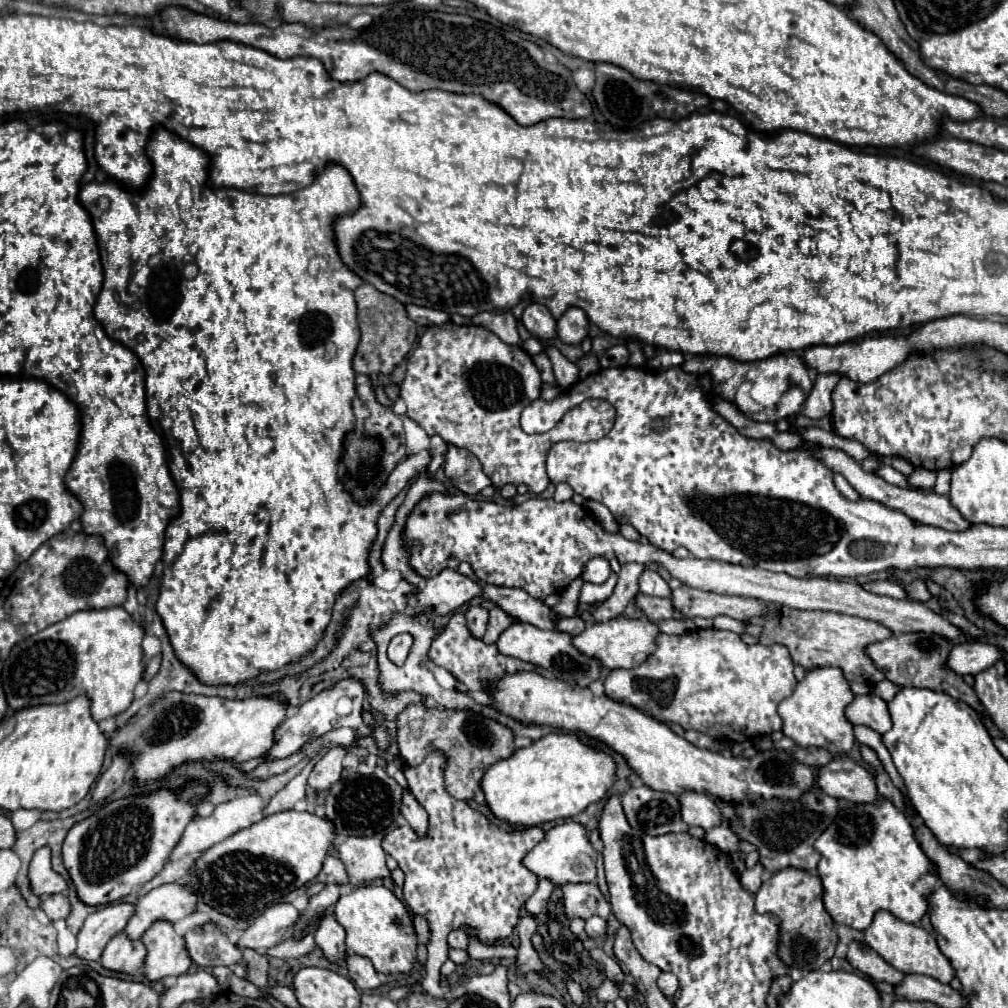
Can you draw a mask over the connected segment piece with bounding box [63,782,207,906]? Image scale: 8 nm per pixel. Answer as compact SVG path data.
M191 782L179 792L157 790L153 794L109 802L87 820L77 822L63 842L63 862L75 884L77 898L87 906L111 904L149 882L165 866L185 826L195 818L195 808L205 794L207 786Z

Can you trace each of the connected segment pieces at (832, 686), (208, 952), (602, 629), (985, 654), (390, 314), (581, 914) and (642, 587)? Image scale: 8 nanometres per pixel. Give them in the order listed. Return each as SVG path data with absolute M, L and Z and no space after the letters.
M815 668L809 670L795 686L795 692L779 704L779 716L783 718L783 734L795 740L801 748L825 748L833 756L845 756L855 744L853 724L845 718L845 706L853 700L853 692L839 668Z
M207 924L203 932L189 930L183 936L183 940L191 962L203 968L233 966L243 958L241 950L235 944L231 944L225 932L213 924Z
M621 616L621 618L609 620L609 622L587 626L571 642L587 658L595 658L603 668L615 670L615 668L635 668L635 666L641 666L647 660L647 656L655 650L655 636L657 634L659 634L659 630L657 630L655 624L651 624L647 620Z
M973 642L973 644L957 644L951 648L947 666L965 676L965 674L979 674L993 666L995 662L1003 660L1005 652L999 646L985 644L985 642Z
M361 284L355 290L355 300L359 308L361 340L353 356L353 370L355 374L363 376L373 376L373 374L389 376L413 348L413 342L417 338L417 324L407 316L403 304L399 304L391 296L381 294L371 284Z
M563 884L565 914L569 918L589 918L593 914L607 918L611 914L609 902L599 892L597 884Z
M645 568L643 574L639 576L639 592L647 596L659 596L659 598L671 596L669 584L655 570L649 570L649 568Z

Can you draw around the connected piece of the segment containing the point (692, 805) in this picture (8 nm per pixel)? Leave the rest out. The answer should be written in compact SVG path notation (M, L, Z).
M687 790L687 792L679 794L677 798L681 804L683 822L687 822L687 826L701 826L703 830L709 830L723 822L723 816L719 814L715 800L709 798L707 794Z

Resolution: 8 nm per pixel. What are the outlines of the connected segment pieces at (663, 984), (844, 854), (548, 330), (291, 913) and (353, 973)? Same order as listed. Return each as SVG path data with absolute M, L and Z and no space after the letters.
M661 972L659 980L657 980L657 986L659 986L659 990L661 990L667 998L671 998L671 996L677 992L679 982L677 982L677 978L675 978L673 974L669 974L669 972Z
M879 796L877 804L857 804L845 800L839 802L837 818L815 840L815 850L821 854L817 870L823 884L823 904L837 924L845 924L861 932L869 928L875 912L879 910L887 910L899 920L911 924L919 922L927 912L927 896L937 884L937 878L931 874L931 862L917 844L907 816L885 796Z
M529 304L529 308L525 308L523 324L539 340L551 340L557 336L557 320L541 304Z
M273 904L243 932L237 946L251 950L267 950L275 946L281 936L295 924L299 912L291 904Z
M349 954L347 960L347 970L349 970L349 976L351 980L355 982L357 988L361 990L373 990L373 988L379 988L381 986L381 980L379 980L379 974L375 972L375 968L371 966L371 962L363 956L357 956L357 954Z

